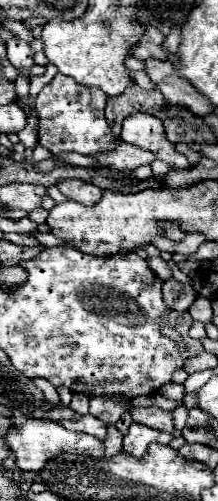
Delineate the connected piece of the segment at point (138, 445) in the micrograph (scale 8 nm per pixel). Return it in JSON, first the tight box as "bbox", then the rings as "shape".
{"bbox":[124,423,172,457],"shape":[[[132,423],[128,433],[124,435],[124,451],[132,453],[134,457],[142,457],[150,443],[164,443],[166,445],[170,441],[172,441],[172,433],[168,433],[168,431],[158,431],[158,429],[140,425],[140,423]]]}

